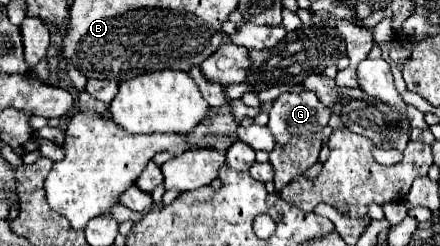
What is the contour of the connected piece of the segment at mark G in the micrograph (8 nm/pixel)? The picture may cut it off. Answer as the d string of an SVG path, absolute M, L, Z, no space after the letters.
M303 91L303 93L281 93L269 111L269 131L275 137L275 149L269 153L269 163L275 169L275 191L279 193L293 177L299 177L305 173L313 163L319 159L319 149L321 149L321 137L323 137L323 127L329 123L331 111L317 101L313 91Z

